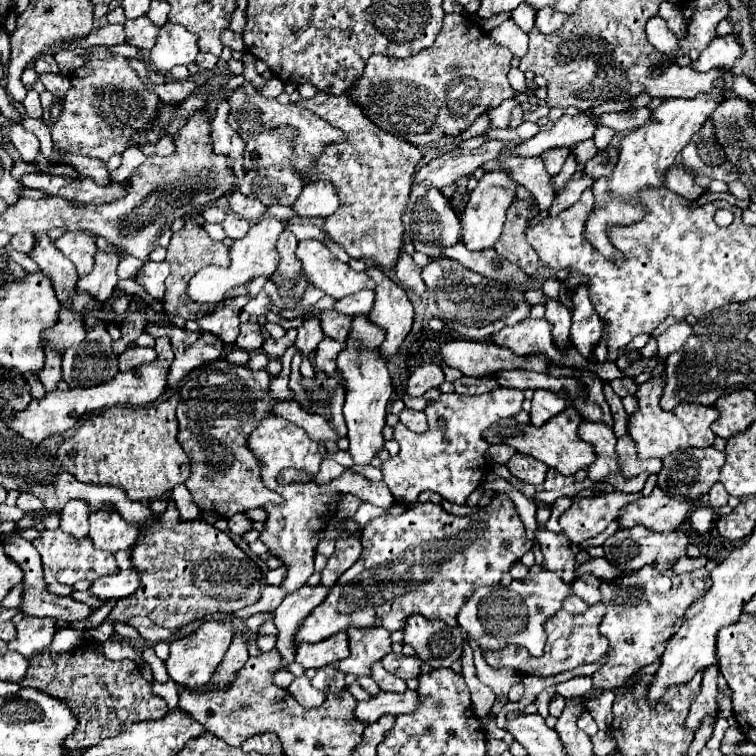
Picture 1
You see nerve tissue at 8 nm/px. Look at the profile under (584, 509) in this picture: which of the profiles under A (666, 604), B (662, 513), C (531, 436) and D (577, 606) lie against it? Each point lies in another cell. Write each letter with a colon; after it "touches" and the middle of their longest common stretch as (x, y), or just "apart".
A: apart
B: touches (621, 508)
C: apart
D: apart

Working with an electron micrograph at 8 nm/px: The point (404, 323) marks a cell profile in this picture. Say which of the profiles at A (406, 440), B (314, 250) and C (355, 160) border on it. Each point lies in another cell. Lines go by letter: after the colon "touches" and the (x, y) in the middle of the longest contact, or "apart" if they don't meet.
A: apart
B: touches (371, 279)
C: touches (376, 267)

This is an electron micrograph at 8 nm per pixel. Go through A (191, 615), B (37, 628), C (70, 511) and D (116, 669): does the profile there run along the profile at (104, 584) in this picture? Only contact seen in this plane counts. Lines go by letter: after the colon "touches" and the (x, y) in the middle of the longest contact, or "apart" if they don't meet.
A: touches (138, 576)
B: apart
C: apart
D: apart

